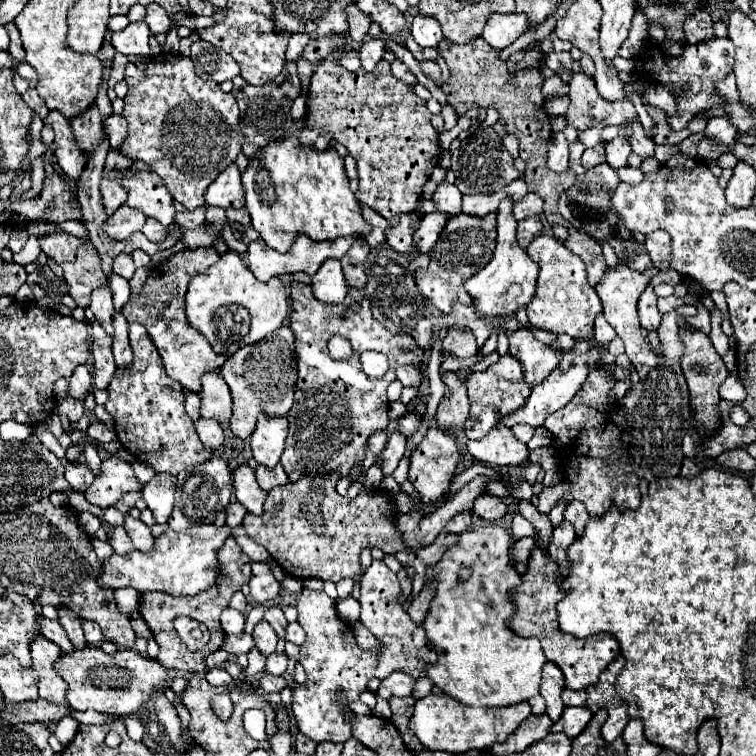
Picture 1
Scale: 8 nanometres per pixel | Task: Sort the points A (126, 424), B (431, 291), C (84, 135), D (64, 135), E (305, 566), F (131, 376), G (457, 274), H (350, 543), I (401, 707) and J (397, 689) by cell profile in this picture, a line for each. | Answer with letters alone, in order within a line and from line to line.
A F
B G
C
D
E H
I
J

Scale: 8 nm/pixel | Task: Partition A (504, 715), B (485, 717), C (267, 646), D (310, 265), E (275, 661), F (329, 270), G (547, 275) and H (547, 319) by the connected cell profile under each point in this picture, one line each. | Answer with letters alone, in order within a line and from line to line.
A B
C
D
E
F
G H

